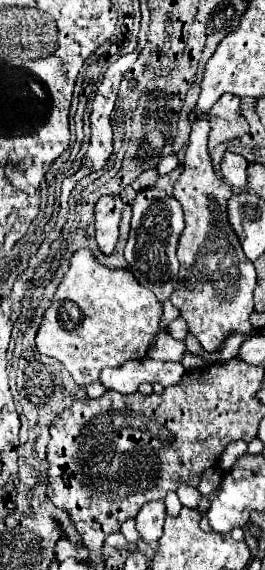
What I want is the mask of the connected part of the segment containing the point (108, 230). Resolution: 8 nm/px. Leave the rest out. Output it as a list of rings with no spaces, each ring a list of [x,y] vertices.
[[[101,197],[95,205],[95,241],[103,255],[111,255],[119,237],[121,197]]]

